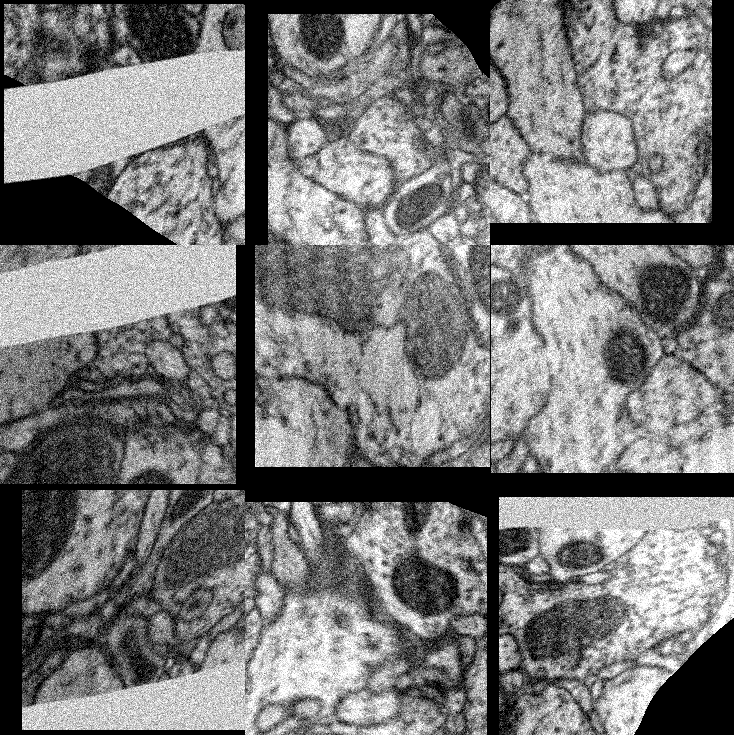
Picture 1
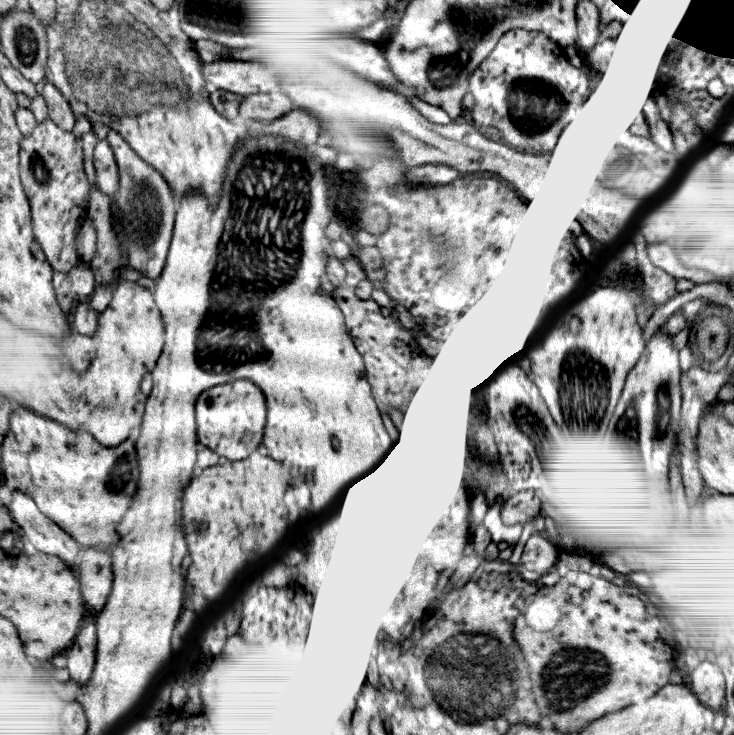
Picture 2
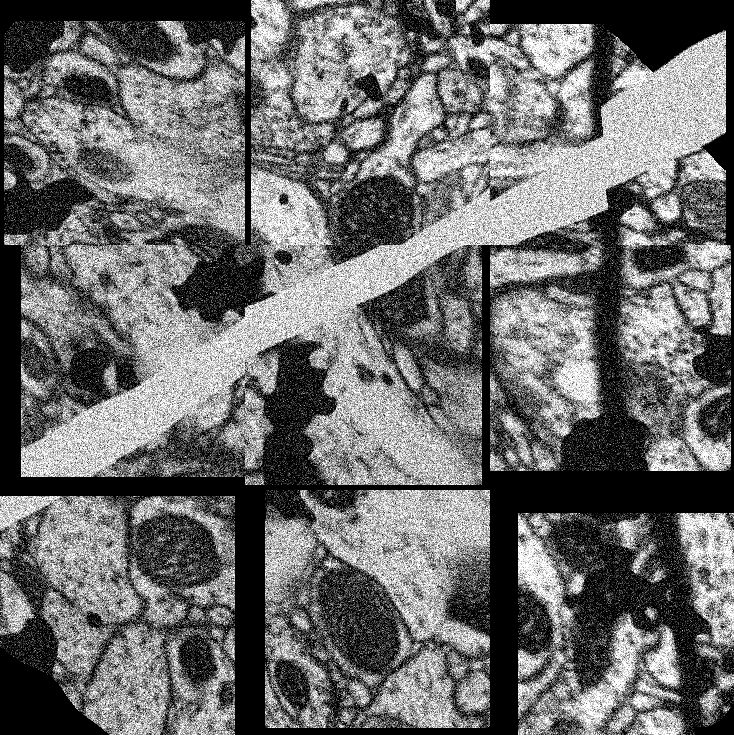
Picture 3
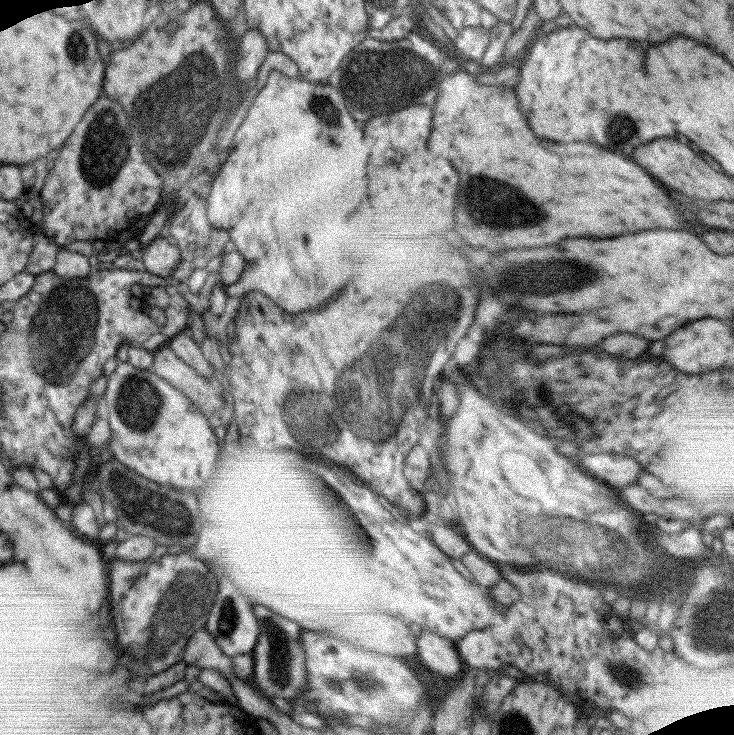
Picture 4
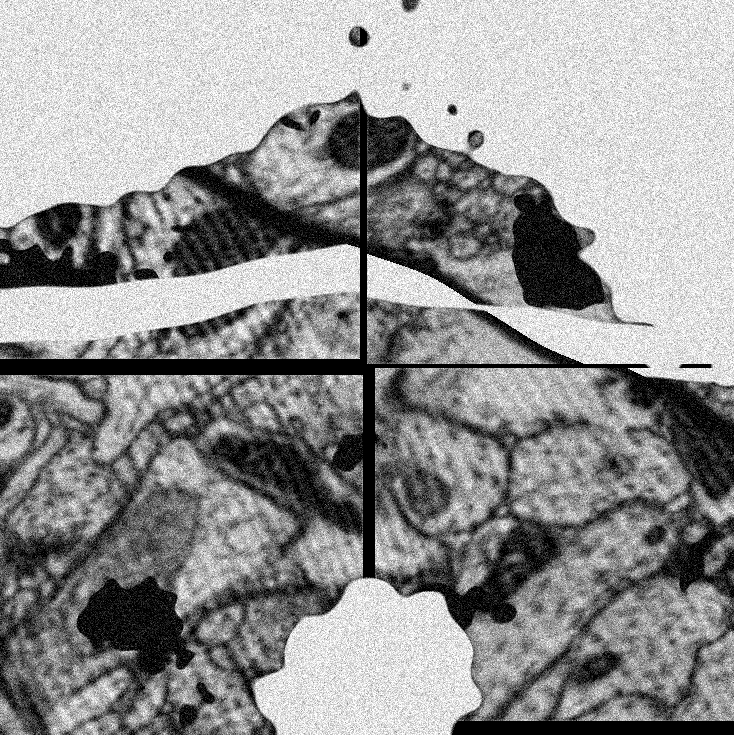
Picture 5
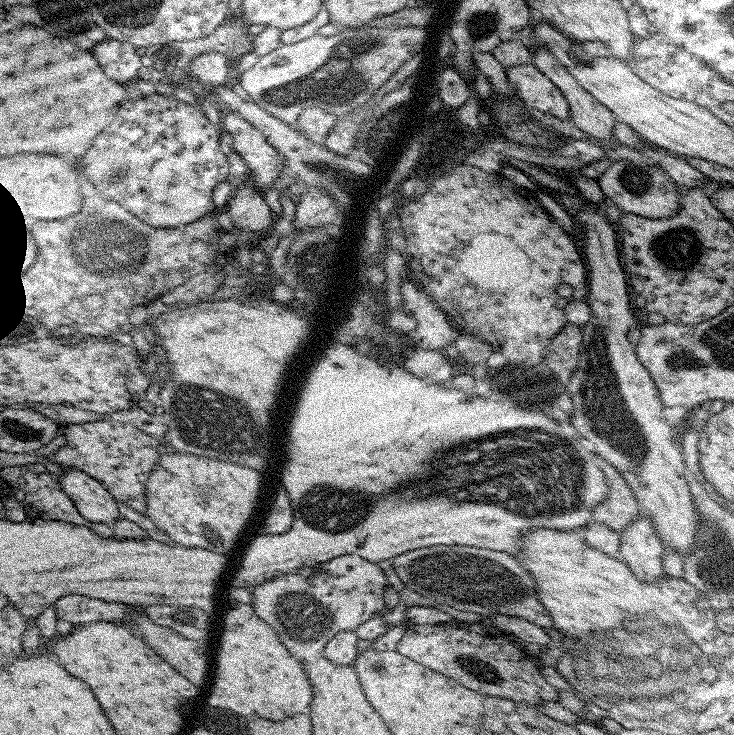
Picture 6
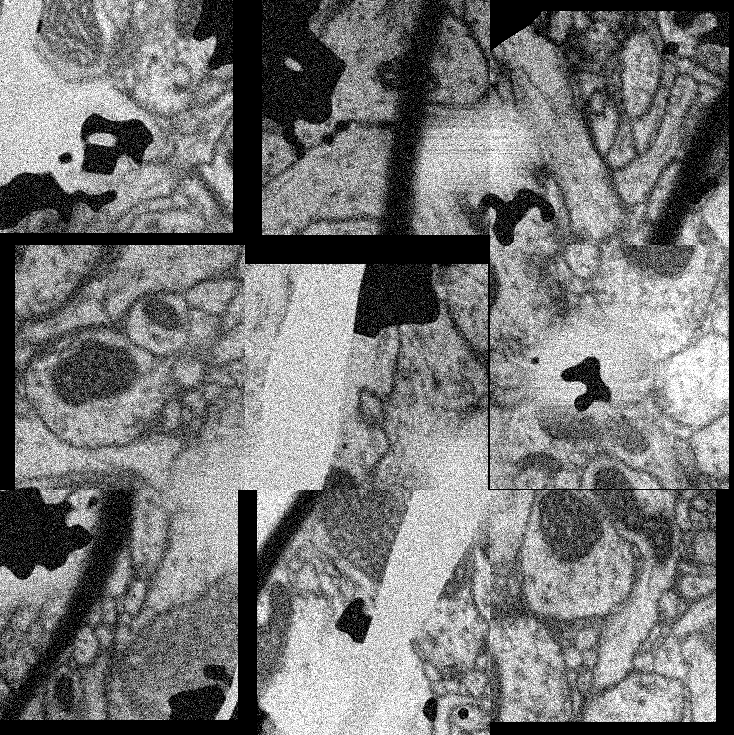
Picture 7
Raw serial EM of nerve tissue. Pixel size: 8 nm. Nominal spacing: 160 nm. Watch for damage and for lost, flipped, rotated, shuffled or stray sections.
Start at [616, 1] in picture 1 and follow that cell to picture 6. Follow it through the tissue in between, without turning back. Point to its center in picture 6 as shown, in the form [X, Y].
[464, 651]

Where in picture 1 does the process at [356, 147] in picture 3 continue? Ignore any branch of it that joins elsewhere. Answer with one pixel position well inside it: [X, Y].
[167, 360]

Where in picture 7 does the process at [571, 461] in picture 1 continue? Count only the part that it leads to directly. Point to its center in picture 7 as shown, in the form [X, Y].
[368, 61]

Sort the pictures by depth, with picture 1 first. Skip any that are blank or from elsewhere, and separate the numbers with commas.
1, 4, 5, 7, 2, 6, 3

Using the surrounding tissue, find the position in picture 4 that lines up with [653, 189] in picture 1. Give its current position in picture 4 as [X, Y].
[599, 351]

